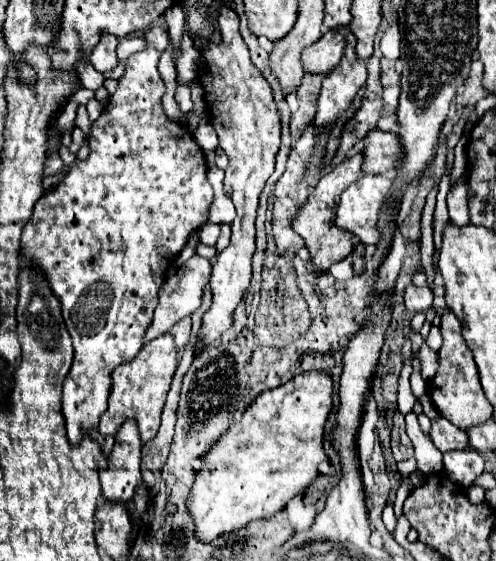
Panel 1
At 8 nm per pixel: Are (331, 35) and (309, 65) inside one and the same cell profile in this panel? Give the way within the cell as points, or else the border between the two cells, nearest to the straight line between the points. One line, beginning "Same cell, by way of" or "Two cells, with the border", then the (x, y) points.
Same cell, by way of (325, 52)

